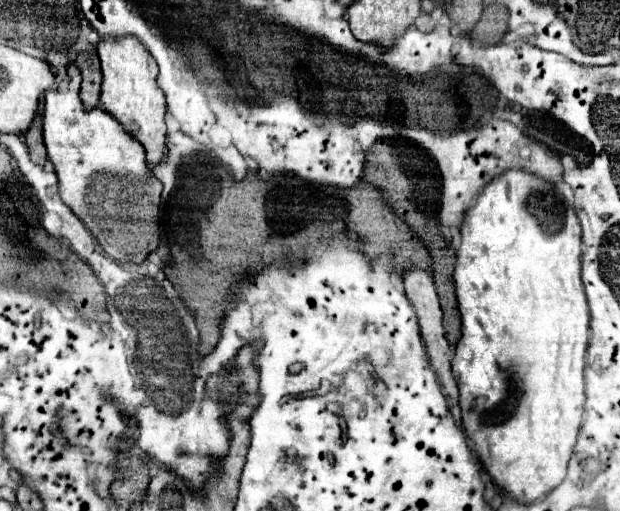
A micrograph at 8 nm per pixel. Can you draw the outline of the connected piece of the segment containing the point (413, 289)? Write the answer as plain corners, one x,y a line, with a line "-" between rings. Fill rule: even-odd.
410,270
410,272
404,274
404,290
406,290
406,298
410,300
412,308
416,310
420,334
422,334
422,340
424,340
424,346
426,346
430,364
432,364
436,376
438,376
438,382
440,382
440,386
444,388
444,394
448,396
450,406
458,406
458,388
456,388
456,382
454,382
452,370
450,370
450,362
452,362
452,356
454,356
454,348
448,344
448,340
446,340
446,336
444,336
442,310
440,310
440,304
438,304
438,294
436,294
436,288
434,288
434,280
432,280
432,276
430,276
428,272
424,272
424,270

